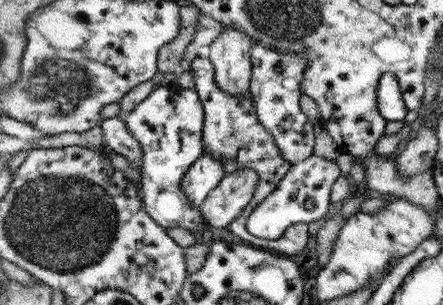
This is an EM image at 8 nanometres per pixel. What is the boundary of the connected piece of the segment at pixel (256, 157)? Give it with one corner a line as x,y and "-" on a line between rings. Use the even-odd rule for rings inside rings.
198,56
192,60
191,73
195,79
195,87
204,103
205,125
204,125
204,146
205,153
209,153
218,164
222,165
226,175
240,169
252,169
258,174
259,180
253,199
249,201
248,207
228,226
236,237
240,237
243,243
254,247
272,247
272,251
280,251
280,255
291,255
300,253
308,243
308,224
299,223
291,225
278,239
268,240
261,237
254,237
248,230
249,216
257,209
262,201
277,189
282,178
286,176
290,168
290,162
281,156
273,134
260,122
257,112
253,106
251,91
241,95
228,95
216,82
216,67
207,59

